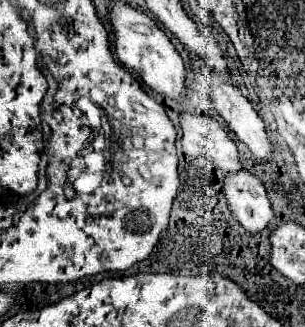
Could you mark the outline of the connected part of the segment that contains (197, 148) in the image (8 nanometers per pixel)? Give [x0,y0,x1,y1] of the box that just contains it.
[179,111,243,173]

